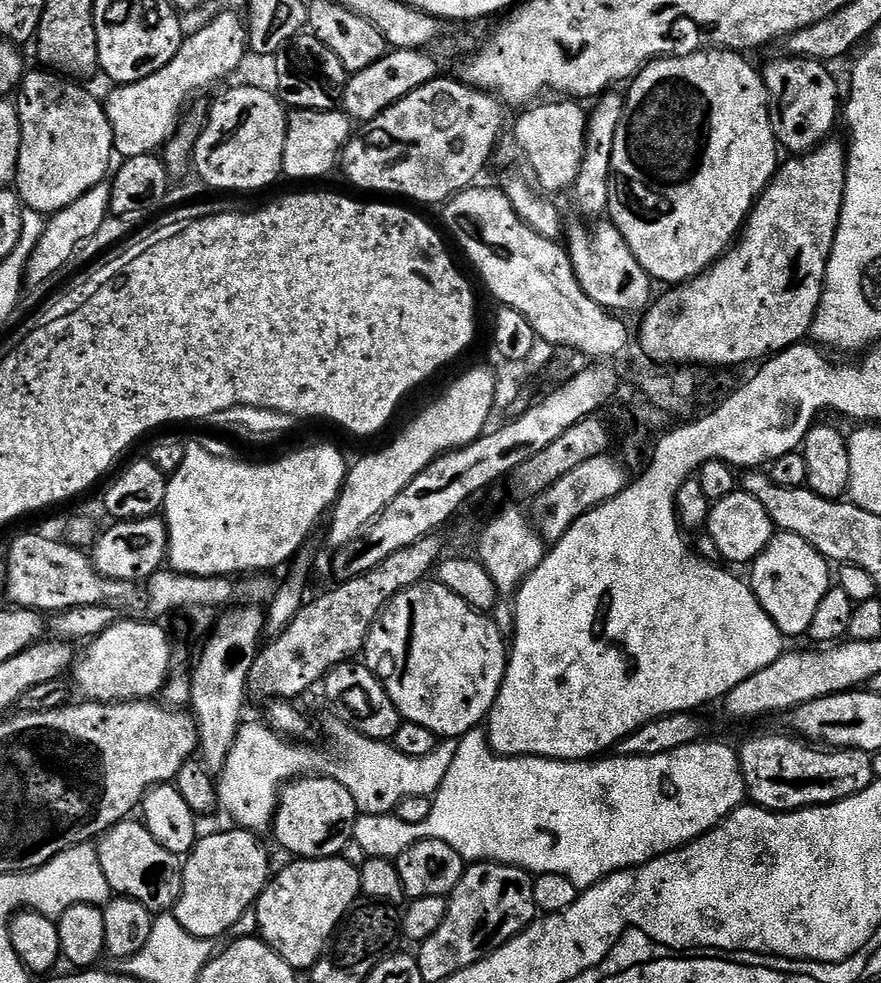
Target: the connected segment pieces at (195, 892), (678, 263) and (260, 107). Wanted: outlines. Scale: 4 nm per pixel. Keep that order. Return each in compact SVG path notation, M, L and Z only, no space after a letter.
M239 826L233 832L201 835L183 861L182 894L174 915L190 934L215 941L223 932L232 932L236 923L255 905L270 879L268 852L259 844L257 833Z
M701 50L689 56L666 56L663 60L654 60L644 65L631 81L632 89L626 92L622 122L618 126L618 134L614 134L614 154L610 158L610 194L608 195L608 211L613 226L626 238L626 246L630 246L630 254L638 258L638 266L646 270L653 281L664 283L664 286L685 284L696 276L701 276L709 266L716 263L740 235L745 220L752 213L756 200L766 190L766 186L776 175L778 145L772 129L773 113L770 111L768 91L764 85L764 77L739 52L727 50Z
M244 84L241 88L228 88L212 104L208 112L208 125L205 123L196 139L194 153L194 172L201 176L212 188L221 188L224 192L256 192L259 188L268 188L276 179L281 179L284 167L282 154L286 150L286 126L288 112L281 104L275 91L255 88Z

